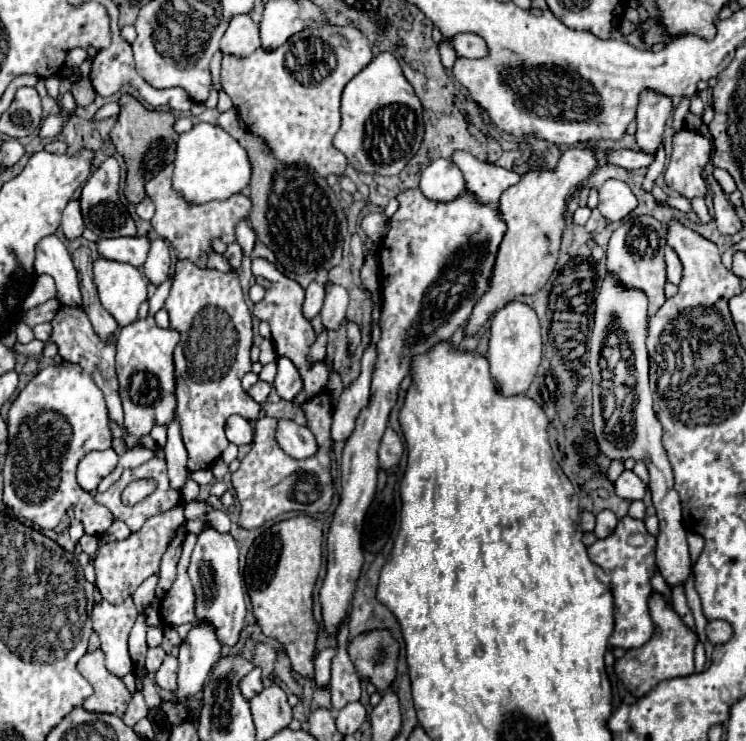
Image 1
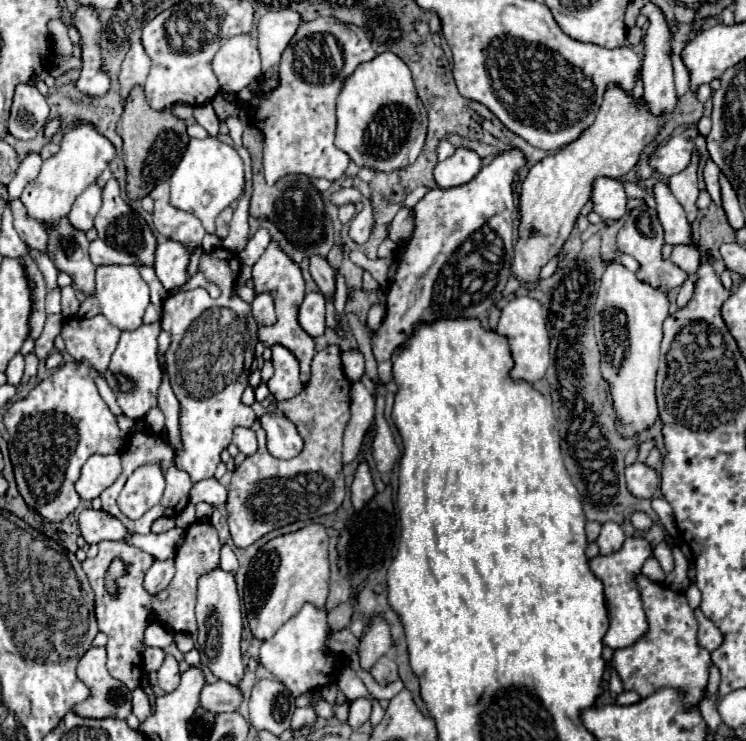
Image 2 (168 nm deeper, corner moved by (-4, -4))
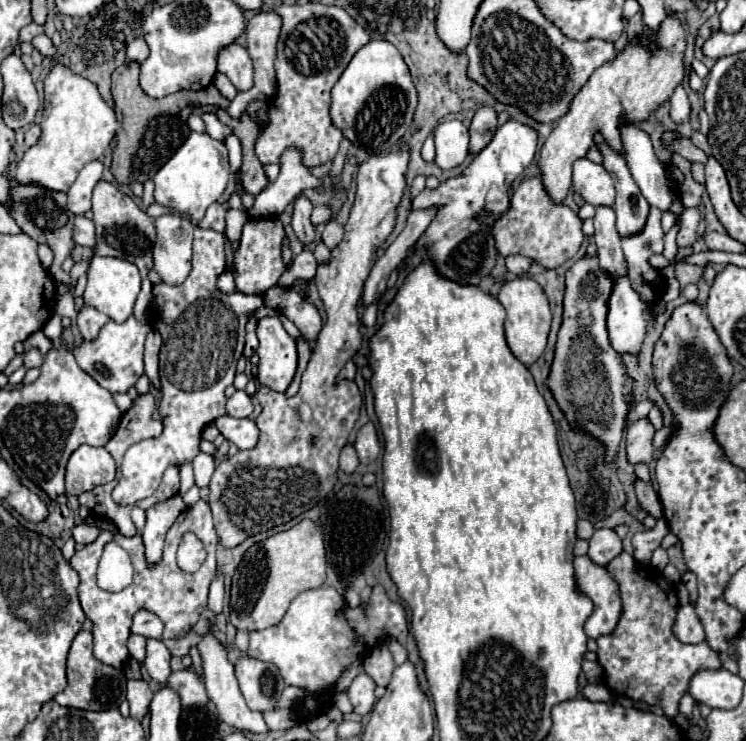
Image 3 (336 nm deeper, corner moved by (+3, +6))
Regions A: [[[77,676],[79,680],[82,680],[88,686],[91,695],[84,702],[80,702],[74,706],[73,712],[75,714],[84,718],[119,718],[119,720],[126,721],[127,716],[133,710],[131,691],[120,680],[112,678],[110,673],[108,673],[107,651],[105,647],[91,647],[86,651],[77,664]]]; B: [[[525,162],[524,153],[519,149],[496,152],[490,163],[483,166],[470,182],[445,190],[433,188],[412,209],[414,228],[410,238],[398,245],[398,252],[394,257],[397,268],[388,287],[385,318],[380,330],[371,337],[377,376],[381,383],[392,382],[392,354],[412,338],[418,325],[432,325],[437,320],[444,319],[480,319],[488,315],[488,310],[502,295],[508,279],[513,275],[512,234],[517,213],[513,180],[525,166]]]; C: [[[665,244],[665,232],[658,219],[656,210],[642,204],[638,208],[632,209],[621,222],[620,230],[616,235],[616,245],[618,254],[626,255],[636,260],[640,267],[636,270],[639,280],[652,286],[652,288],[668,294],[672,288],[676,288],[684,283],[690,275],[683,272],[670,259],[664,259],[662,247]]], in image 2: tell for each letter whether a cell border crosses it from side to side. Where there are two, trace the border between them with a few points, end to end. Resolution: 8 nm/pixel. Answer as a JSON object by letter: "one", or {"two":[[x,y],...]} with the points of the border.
{"A":"one","B":"one","C":"one"}

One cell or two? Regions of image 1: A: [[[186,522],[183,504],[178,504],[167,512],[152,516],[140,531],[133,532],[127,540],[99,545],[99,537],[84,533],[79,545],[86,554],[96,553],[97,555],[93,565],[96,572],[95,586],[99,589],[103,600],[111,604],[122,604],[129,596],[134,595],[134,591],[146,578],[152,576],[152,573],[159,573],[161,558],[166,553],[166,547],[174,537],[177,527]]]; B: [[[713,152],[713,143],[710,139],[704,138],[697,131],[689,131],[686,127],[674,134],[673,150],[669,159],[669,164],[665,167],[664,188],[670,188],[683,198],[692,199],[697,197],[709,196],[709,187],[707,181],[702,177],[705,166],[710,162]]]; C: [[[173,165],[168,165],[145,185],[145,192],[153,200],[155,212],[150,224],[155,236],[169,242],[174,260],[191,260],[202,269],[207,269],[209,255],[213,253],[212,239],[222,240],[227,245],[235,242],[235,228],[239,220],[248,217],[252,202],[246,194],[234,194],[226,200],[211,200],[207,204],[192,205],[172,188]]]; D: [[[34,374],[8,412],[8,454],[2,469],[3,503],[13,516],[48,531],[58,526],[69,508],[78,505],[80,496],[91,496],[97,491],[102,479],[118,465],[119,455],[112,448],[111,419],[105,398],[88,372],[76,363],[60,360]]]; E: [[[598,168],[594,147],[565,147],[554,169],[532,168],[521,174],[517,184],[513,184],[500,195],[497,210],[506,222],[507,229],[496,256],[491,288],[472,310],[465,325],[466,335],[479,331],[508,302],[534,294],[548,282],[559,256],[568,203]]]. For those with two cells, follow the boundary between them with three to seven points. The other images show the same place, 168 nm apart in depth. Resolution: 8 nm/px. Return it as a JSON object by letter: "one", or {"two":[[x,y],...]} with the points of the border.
{"A":"one","B":"one","C":"one","D":{"two":[[111,447],[90,451],[76,466],[76,482],[83,489],[91,493]]},"E":"one"}

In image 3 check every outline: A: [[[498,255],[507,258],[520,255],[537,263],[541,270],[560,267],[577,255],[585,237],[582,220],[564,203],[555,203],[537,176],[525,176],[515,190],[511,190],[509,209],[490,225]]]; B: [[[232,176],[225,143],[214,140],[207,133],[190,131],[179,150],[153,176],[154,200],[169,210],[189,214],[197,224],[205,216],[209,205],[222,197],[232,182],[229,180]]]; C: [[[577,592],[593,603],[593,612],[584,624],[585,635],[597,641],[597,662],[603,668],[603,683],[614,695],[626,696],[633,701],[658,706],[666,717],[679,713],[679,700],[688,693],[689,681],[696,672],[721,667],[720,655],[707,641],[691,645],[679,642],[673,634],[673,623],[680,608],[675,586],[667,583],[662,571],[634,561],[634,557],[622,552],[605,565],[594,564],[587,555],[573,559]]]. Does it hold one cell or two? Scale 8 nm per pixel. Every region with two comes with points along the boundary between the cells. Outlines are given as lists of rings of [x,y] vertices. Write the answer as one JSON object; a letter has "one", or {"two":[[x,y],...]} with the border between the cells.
{"A":"one","B":"one","C":{"two":[[605,567],[608,575],[618,588],[621,608],[618,620],[612,630],[596,639]]}}

